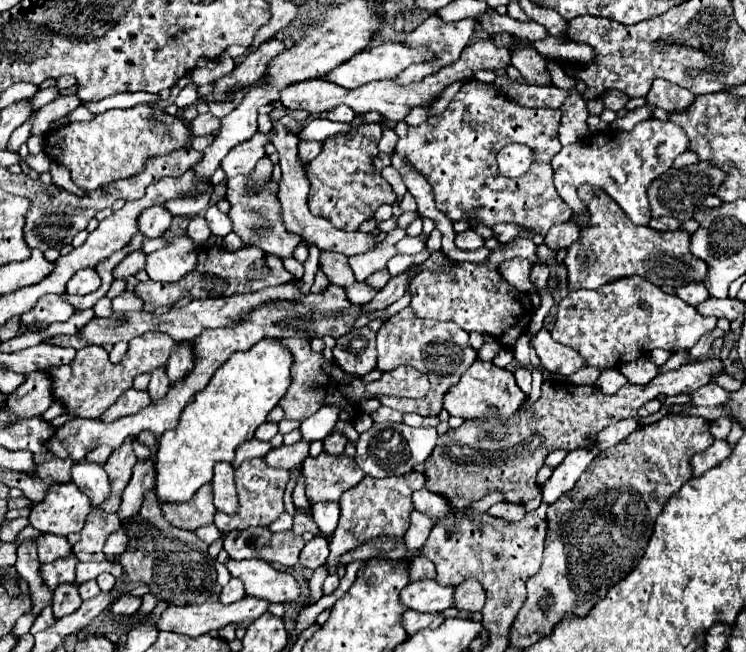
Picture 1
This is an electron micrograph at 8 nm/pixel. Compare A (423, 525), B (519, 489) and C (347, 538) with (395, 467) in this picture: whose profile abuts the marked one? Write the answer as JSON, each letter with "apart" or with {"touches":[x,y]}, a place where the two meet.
{"A":"apart","B":{"touches":[429,456]},"C":{"touches":[389,476]}}

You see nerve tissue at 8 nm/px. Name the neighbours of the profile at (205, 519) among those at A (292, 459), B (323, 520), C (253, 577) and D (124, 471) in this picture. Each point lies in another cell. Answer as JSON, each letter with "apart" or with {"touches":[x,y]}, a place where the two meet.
{"A":"apart","B":"apart","C":"apart","D":"apart"}

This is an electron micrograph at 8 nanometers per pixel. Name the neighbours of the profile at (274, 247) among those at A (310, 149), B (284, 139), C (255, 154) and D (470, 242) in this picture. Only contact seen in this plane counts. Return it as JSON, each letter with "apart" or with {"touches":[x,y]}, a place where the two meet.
{"A":"apart","B":{"touches":[283,220]},"C":{"touches":[238,175]},"D":"apart"}

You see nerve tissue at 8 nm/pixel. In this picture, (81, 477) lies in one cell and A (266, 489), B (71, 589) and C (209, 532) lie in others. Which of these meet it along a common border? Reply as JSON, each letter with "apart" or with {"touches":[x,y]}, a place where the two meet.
{"A":"apart","B":"apart","C":"apart"}

